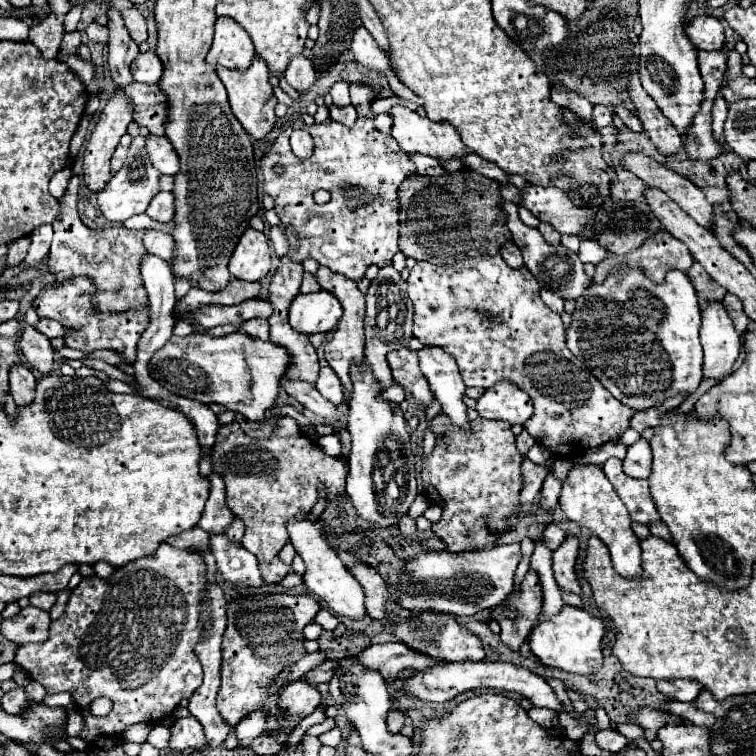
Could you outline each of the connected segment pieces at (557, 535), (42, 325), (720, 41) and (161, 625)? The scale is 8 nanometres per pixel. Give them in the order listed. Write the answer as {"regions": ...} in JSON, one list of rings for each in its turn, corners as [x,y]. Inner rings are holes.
{"regions":[[[[555,524],[547,526],[545,532],[543,532],[543,540],[545,540],[545,544],[547,544],[551,550],[557,550],[557,548],[563,544],[565,538],[567,538],[567,534],[565,534],[559,526],[555,526]]],[[[39,320],[39,324],[35,326],[41,334],[45,334],[47,338],[61,338],[61,336],[69,336],[69,330],[63,328],[59,322],[53,320]]],[[[695,16],[693,20],[685,22],[683,30],[697,50],[721,50],[725,44],[723,26],[715,16]]],[[[163,542],[155,554],[117,568],[107,580],[97,576],[83,578],[71,592],[63,616],[51,622],[51,636],[43,644],[19,646],[15,664],[19,664],[29,678],[39,682],[49,694],[69,692],[73,696],[85,718],[85,728],[79,736],[87,742],[93,742],[101,734],[121,734],[127,726],[137,722],[161,722],[171,716],[177,704],[183,698],[189,698],[203,680],[203,670],[195,656],[195,644],[203,632],[201,606],[205,588],[203,556]],[[99,696],[107,696],[113,702],[113,710],[105,718],[95,718],[89,712],[89,704]]]]}

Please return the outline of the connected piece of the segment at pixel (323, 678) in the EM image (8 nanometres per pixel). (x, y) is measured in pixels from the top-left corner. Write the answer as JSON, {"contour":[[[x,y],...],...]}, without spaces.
{"contour":[[[325,660],[323,664],[319,664],[315,670],[309,670],[305,674],[305,678],[313,684],[321,684],[321,682],[329,682],[335,670],[335,664],[339,664],[339,660]]]}

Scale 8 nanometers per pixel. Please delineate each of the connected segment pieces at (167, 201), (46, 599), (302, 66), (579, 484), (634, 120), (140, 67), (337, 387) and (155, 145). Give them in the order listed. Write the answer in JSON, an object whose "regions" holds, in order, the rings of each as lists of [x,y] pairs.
{"regions":[[[[159,192],[153,200],[151,200],[151,204],[149,204],[149,208],[147,208],[147,216],[151,218],[151,220],[157,220],[157,222],[169,222],[169,220],[173,220],[173,216],[175,216],[175,202],[173,202],[175,198],[173,198],[173,194],[171,192]]],[[[33,592],[29,596],[31,606],[41,608],[41,610],[51,610],[51,606],[55,604],[55,600],[57,600],[57,594],[55,592]]],[[[295,56],[285,70],[285,80],[297,92],[307,92],[317,80],[311,60],[307,60],[305,56]]],[[[595,464],[573,466],[567,480],[563,482],[559,506],[561,506],[563,514],[567,516],[567,520],[579,524],[581,528],[587,528],[593,536],[597,536],[601,542],[605,542],[605,546],[611,552],[613,568],[621,576],[633,580],[639,574],[643,574],[639,538],[635,536],[635,532],[631,528],[629,512],[627,512],[625,504],[619,500],[615,488],[611,486],[611,482],[607,480],[607,476],[603,474],[603,470],[599,466],[595,466]]],[[[617,106],[617,108],[615,108],[615,114],[625,122],[625,126],[627,126],[629,130],[633,130],[633,132],[641,132],[641,130],[643,130],[639,118],[637,118],[631,110],[627,110],[627,108],[623,108],[623,106]]],[[[145,52],[133,60],[131,74],[133,74],[135,82],[157,84],[163,76],[163,64],[155,52]]],[[[323,366],[321,368],[315,388],[321,392],[323,398],[331,400],[335,406],[341,406],[343,404],[343,388],[341,388],[341,382],[339,382],[337,374],[329,366]]],[[[149,136],[147,138],[147,152],[149,152],[151,162],[155,164],[155,168],[161,174],[175,176],[179,172],[179,156],[165,136],[161,136],[161,138]]]]}

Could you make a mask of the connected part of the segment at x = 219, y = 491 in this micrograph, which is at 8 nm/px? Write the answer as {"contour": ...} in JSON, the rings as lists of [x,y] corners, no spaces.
{"contour":[[[211,474],[211,490],[209,498],[203,510],[203,516],[199,520],[199,528],[209,534],[223,534],[233,524],[233,512],[225,504],[225,484],[219,474]]]}

